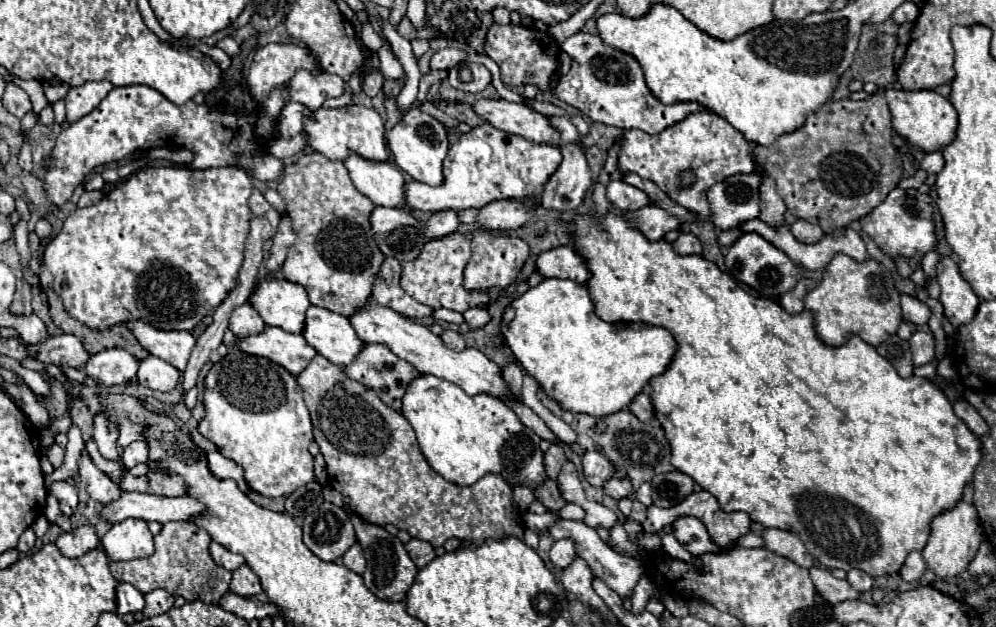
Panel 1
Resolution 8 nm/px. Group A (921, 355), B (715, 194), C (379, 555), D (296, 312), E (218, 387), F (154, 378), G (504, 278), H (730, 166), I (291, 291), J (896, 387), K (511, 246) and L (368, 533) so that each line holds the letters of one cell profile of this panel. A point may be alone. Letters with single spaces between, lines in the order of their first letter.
A
B
C L
D I
E
F
G K
H
J

